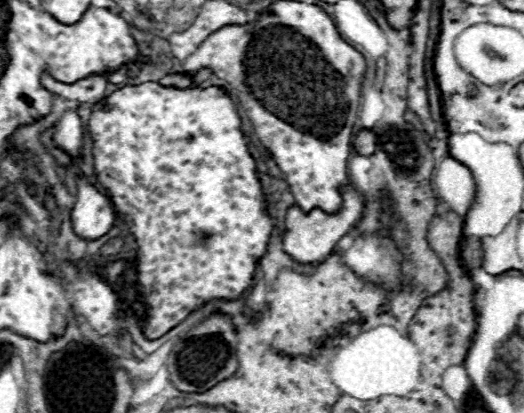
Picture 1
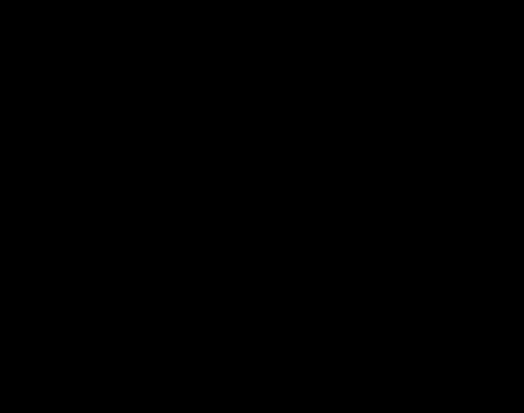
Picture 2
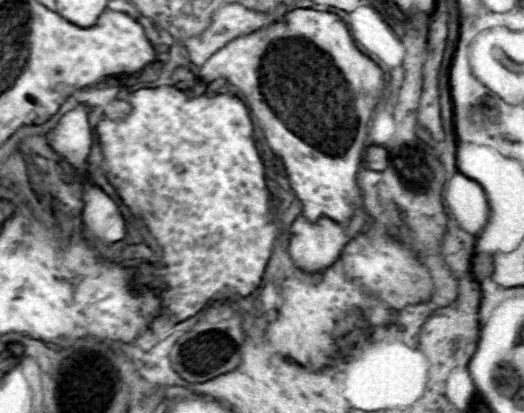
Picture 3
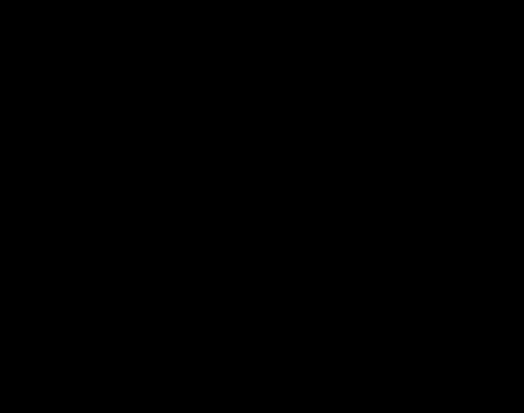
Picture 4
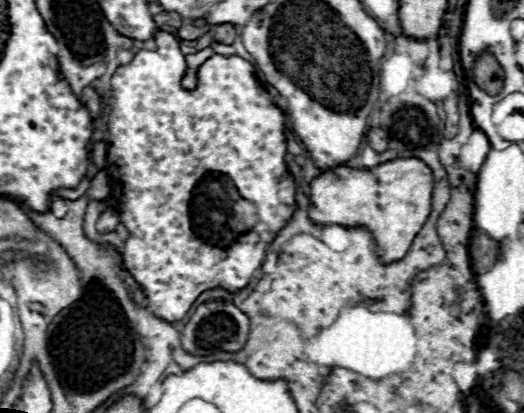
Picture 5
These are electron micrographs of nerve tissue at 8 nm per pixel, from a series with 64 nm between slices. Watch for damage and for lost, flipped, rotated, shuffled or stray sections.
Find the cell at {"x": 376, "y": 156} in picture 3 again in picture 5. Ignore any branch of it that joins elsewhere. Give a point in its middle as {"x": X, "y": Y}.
{"x": 378, "y": 139}

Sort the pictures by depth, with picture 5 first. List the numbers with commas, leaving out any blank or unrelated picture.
5, 1, 3

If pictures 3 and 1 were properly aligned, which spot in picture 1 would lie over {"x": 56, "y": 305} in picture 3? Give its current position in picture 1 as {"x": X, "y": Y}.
{"x": 45, "y": 301}

